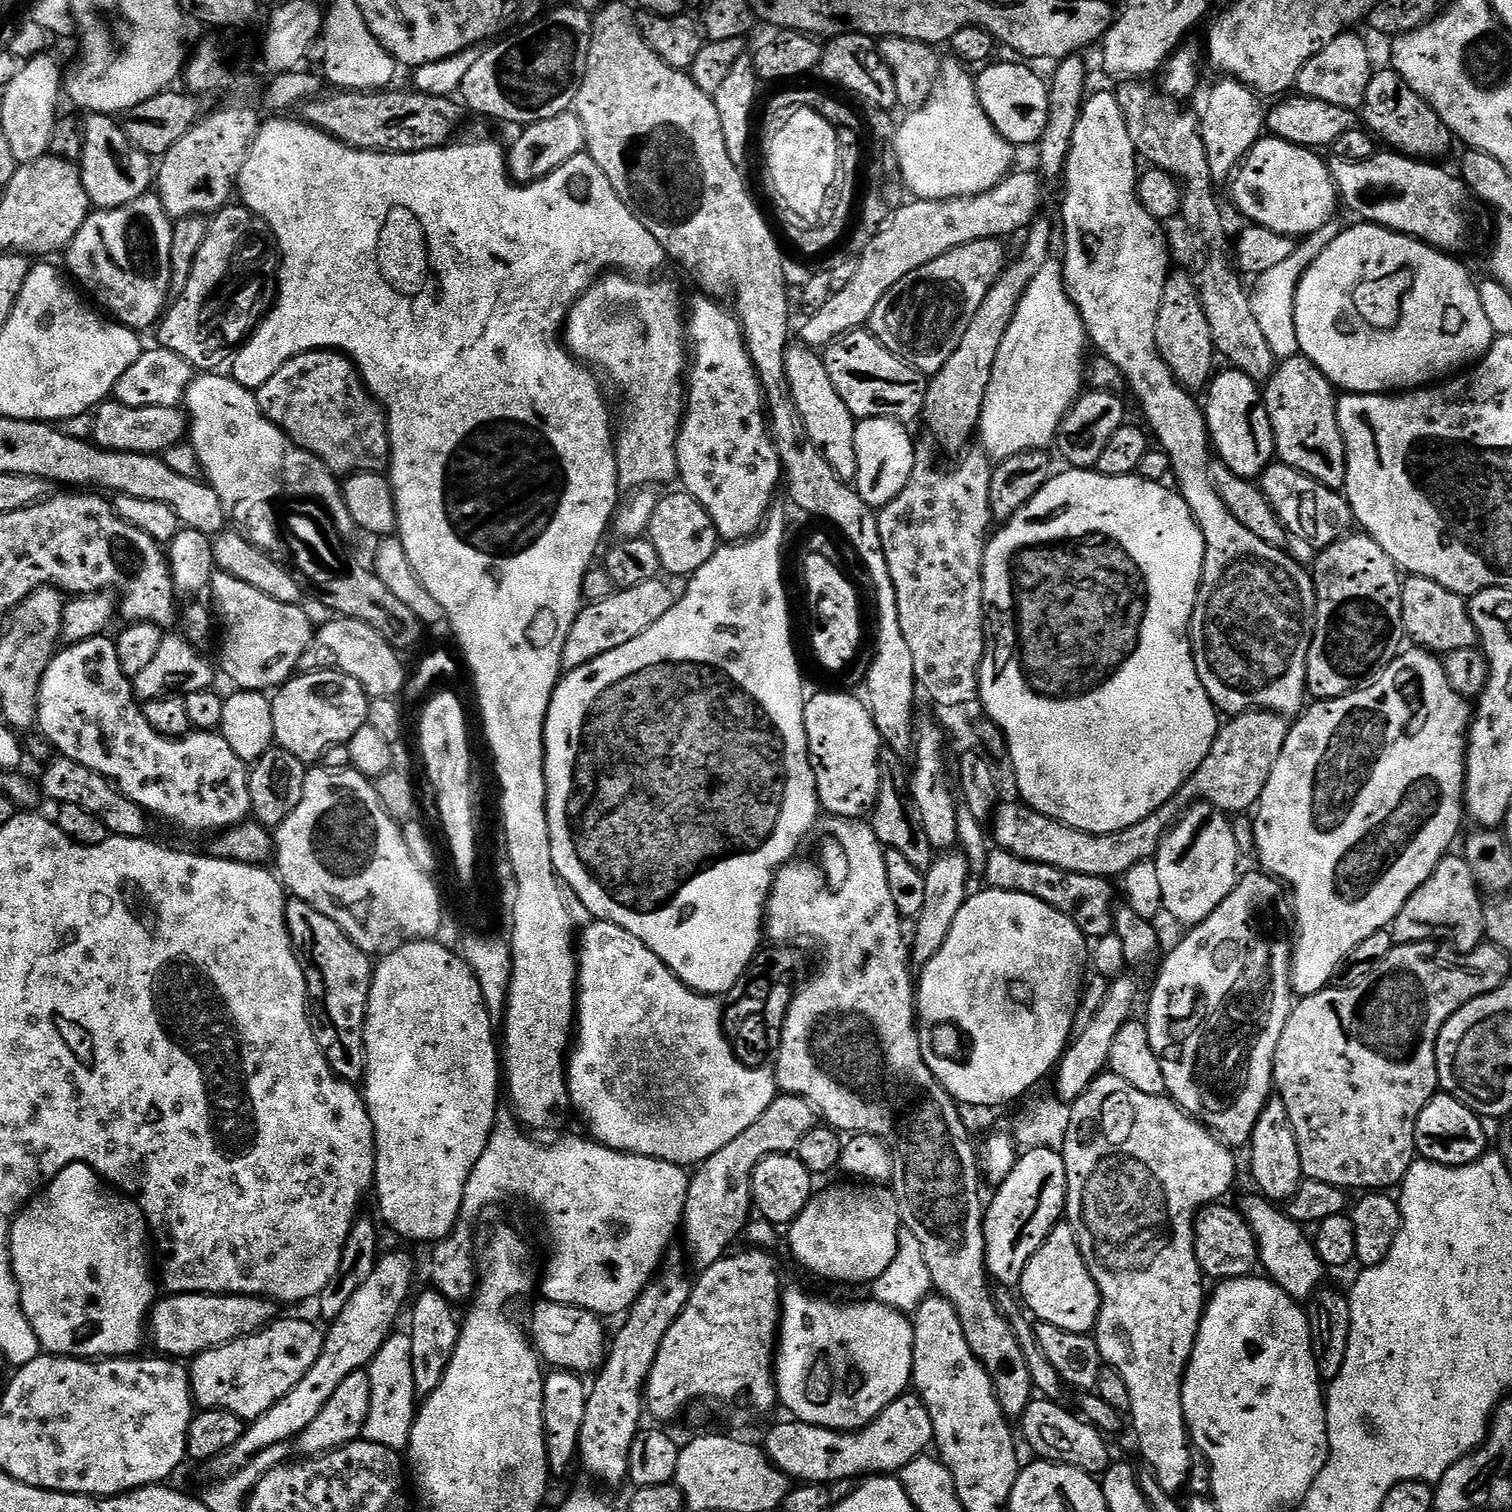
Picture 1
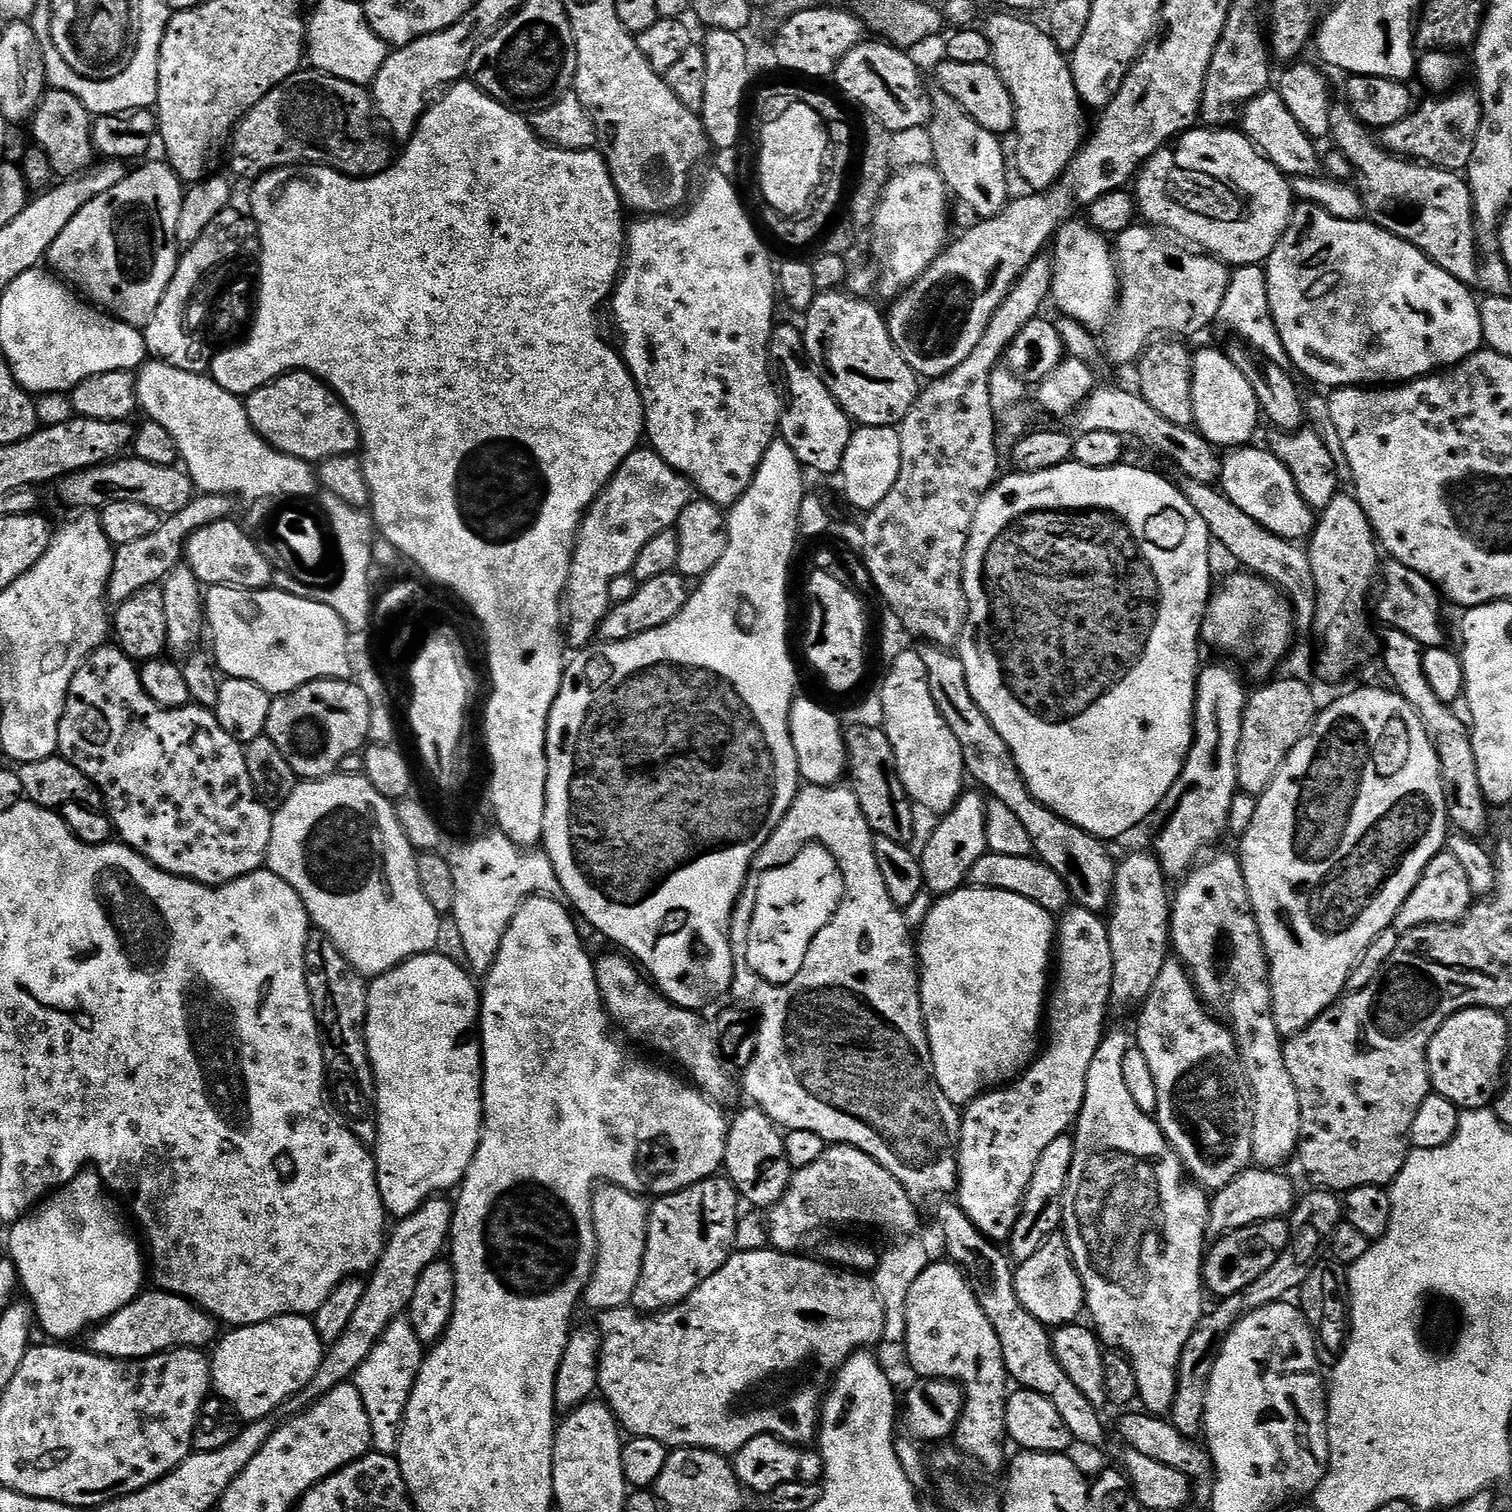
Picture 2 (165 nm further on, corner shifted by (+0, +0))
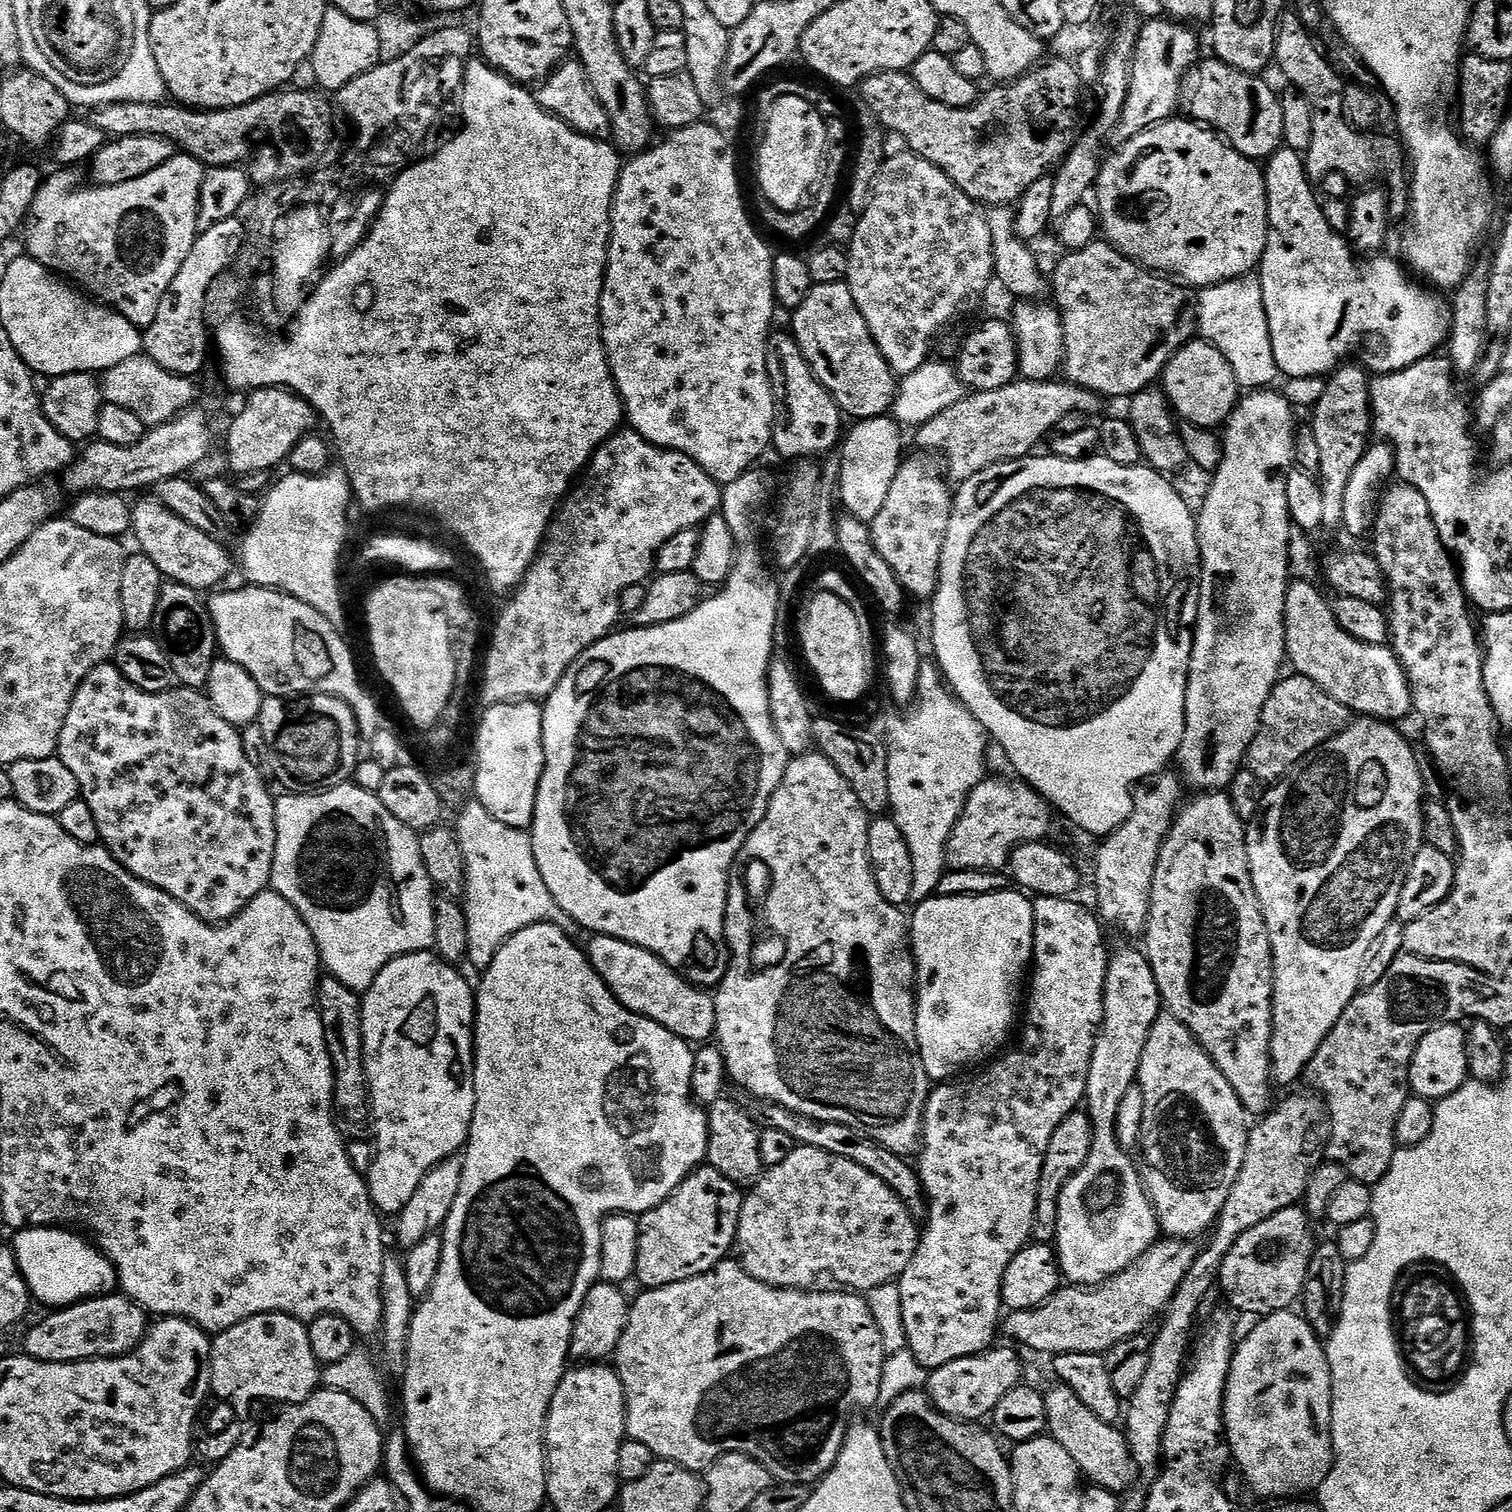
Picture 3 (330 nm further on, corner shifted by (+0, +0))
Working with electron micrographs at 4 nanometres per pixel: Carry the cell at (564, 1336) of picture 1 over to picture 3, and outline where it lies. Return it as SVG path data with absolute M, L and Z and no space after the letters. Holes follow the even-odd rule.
M729 1258L719 1264L714 1272L690 1278L686 1282L674 1282L670 1286L641 1291L641 1296L631 1301L626 1330L622 1330L622 1342L618 1342L614 1357L614 1367L620 1375L626 1397L624 1426L627 1439L650 1446L657 1460L669 1460L697 1474L703 1473L727 1452L737 1452L762 1462L773 1481L815 1485L838 1462L838 1454L842 1454L842 1446L854 1420L852 1415L880 1404L882 1366L886 1353L882 1346L882 1334L878 1334L878 1322L874 1322L874 1314L870 1314L870 1306L863 1295L851 1290L824 1292L802 1288L772 1288L766 1282L758 1282L758 1278L746 1271L743 1263L736 1261L735 1264L734 1260Z

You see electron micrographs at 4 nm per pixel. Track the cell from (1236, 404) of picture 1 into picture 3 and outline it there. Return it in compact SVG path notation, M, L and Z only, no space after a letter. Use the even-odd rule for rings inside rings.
M1199 338L1185 344L1177 350L1174 358L1170 358L1164 367L1162 387L1168 395L1168 403L1181 421L1209 430L1219 429L1227 421L1242 395L1240 383L1234 378L1234 370L1230 370L1230 362L1222 358L1213 344Z

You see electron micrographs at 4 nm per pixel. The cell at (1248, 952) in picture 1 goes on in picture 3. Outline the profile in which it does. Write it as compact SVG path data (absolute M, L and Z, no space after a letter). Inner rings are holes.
M1161 1014L1146 1038L1146 1050L1142 1050L1142 1062L1138 1087L1142 1090L1142 1134L1138 1152L1152 1168L1144 1168L1144 1188L1156 1208L1163 1235L1177 1240L1192 1240L1211 1229L1220 1216L1222 1206L1230 1198L1230 1192L1242 1170L1246 1158L1246 1146L1250 1131L1250 1117L1244 1111L1234 1086L1222 1078L1222 1070L1206 1054L1206 1050L1178 1022L1178 1018Z

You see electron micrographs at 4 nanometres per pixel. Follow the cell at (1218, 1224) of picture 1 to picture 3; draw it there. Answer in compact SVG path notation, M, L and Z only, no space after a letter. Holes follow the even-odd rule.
M1303 1207L1278 1210L1278 1214L1266 1218L1266 1222L1258 1222L1254 1230L1246 1230L1234 1242L1220 1267L1218 1288L1238 1311L1249 1312L1252 1318L1263 1318L1289 1311L1292 1303L1303 1297L1312 1253L1318 1247L1318 1240L1312 1237L1311 1222Z

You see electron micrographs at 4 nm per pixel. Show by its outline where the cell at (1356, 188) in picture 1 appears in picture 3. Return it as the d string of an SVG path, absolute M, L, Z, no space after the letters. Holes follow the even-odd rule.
M1215 58L1201 59L1184 78L1182 100L1195 123L1219 134L1247 160L1267 161L1282 147L1280 96L1259 75L1239 72Z

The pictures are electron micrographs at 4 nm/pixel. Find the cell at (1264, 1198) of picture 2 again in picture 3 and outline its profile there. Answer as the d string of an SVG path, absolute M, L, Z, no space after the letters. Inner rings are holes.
M1175 1238L1161 1239L1136 1263L1122 1270L1117 1276L1111 1276L1103 1284L1095 1286L1064 1286L1050 1297L1045 1304L1036 1308L1027 1308L1017 1312L1009 1311L1002 1320L1002 1332L1009 1336L1017 1345L1025 1344L1032 1352L1048 1352L1049 1357L1062 1354L1106 1354L1118 1342L1131 1336L1139 1336L1144 1327L1155 1321L1163 1313L1174 1298L1176 1287L1186 1278L1186 1270L1194 1266L1197 1245L1192 1240Z

